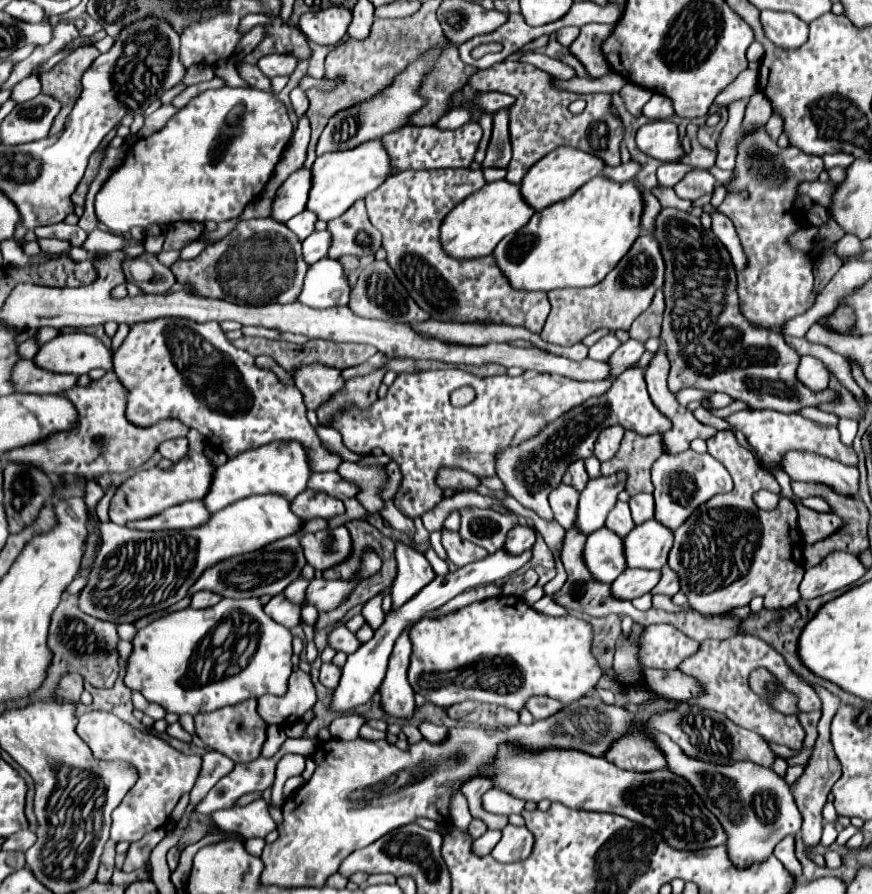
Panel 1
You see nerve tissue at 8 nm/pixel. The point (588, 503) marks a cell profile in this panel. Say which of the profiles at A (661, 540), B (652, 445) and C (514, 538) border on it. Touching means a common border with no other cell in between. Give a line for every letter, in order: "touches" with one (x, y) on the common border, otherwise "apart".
A: apart
B: touches (616, 472)
C: apart

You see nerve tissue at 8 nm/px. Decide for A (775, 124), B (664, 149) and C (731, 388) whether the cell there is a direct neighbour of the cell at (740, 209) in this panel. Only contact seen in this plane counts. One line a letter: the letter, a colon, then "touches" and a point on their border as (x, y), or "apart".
A: touches (768, 133)
B: apart
C: touches (744, 314)

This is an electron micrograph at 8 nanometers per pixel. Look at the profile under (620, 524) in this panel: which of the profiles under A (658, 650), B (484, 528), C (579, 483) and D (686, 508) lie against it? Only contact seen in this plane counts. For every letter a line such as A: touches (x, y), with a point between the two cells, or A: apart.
A: apart
B: apart
C: apart
D: apart

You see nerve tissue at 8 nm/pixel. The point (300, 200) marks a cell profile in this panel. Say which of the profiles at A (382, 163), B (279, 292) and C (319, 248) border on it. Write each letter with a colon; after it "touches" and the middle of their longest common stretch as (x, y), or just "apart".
A: touches (310, 188)
B: touches (277, 220)
C: apart

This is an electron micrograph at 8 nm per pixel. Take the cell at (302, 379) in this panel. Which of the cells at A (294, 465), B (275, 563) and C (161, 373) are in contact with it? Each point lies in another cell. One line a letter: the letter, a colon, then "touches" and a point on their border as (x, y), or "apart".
A: apart
B: apart
C: touches (301, 395)

